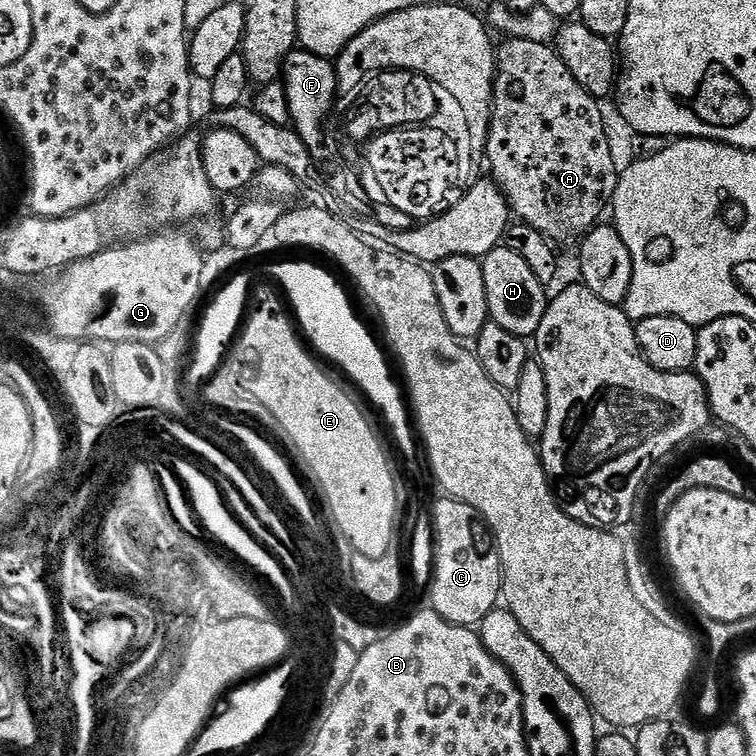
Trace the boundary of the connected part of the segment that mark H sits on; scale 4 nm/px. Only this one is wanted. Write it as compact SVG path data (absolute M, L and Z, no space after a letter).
M501 246L490 250L490 254L483 256L482 263L491 323L502 326L502 330L510 330L510 334L521 338L535 337L548 309L549 296L545 292L545 285L534 278L534 270L526 266L520 255L514 254L514 250L509 248Z

